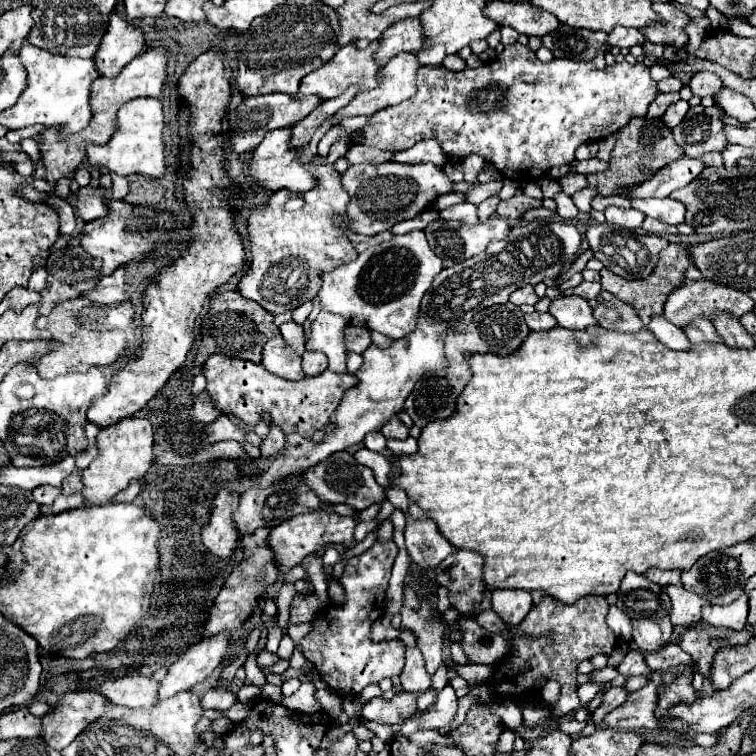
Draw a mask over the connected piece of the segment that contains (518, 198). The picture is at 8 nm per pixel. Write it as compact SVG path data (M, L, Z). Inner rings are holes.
M518 191L512 199L506 199L506 201L500 201L500 203L498 203L496 215L498 215L498 217L504 217L504 219L518 219L518 217L522 217L528 209L534 209L534 207L542 207L542 201L540 201L540 199L526 197L522 191Z

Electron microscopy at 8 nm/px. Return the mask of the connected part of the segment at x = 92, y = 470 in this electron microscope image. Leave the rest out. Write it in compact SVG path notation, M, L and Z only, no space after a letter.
M122 419L116 427L106 427L98 433L96 445L98 445L98 457L96 461L90 463L88 469L82 471L82 481L84 481L84 497L86 501L90 499L90 489L92 489L92 505L104 505L110 503L116 491L124 489L130 485L132 479L140 481L146 471L150 469L150 463L154 459L152 453L152 443L154 443L154 431L152 423L148 419Z

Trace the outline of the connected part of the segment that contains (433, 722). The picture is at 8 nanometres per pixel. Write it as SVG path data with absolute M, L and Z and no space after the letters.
M446 685L436 701L418 717L418 729L420 731L428 731L428 729L440 729L446 723L450 723L456 715L458 709L458 699L454 695L454 689L450 685Z

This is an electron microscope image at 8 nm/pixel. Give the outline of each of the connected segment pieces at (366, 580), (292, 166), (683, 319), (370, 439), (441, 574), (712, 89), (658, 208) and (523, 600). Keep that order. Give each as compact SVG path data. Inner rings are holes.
M376 541L370 551L352 557L340 577L340 585L346 595L344 603L328 603L312 621L312 631L300 641L304 657L318 669L320 677L338 695L358 695L366 685L380 683L384 677L394 677L404 667L404 643L398 639L380 643L370 639L372 623L384 615L386 593L378 591L388 589L396 553L398 547L394 541Z
M292 127L288 129L278 129L268 133L262 143L254 149L252 159L250 159L250 175L254 179L254 183L264 189L264 191L280 191L280 189L288 189L290 193L302 193L314 187L312 183L312 175L304 171L304 165L298 161L298 153L288 151L288 137L292 133Z
M700 279L700 281L686 281L676 293L672 293L672 297L668 297L668 301L664 305L664 317L670 323L674 323L676 327L686 329L698 317L706 317L706 319L714 321L720 311L740 319L744 313L752 311L752 307L754 307L754 301L746 293L740 293L736 289L728 289L724 285L716 285L716 283Z
M380 431L368 433L368 435L366 435L366 439L364 439L364 445L366 445L370 451L378 451L378 453L382 453L382 455L384 455L384 457L388 457L388 461L392 463L394 455L386 449L386 437L384 437Z
M454 551L436 569L436 583L448 589L450 605L462 615L472 613L484 597L482 557L474 551Z
M694 75L690 79L690 89L698 97L706 97L706 95L714 97L722 87L724 85L722 85L722 81L720 81L718 75Z
M664 197L664 199L636 199L632 201L632 207L642 211L644 215L652 217L652 219L658 219L662 223L668 223L668 225L678 225L684 221L684 205L676 199L670 199L670 197Z
M496 589L492 591L492 609L508 625L520 625L532 609L532 595L522 589Z

